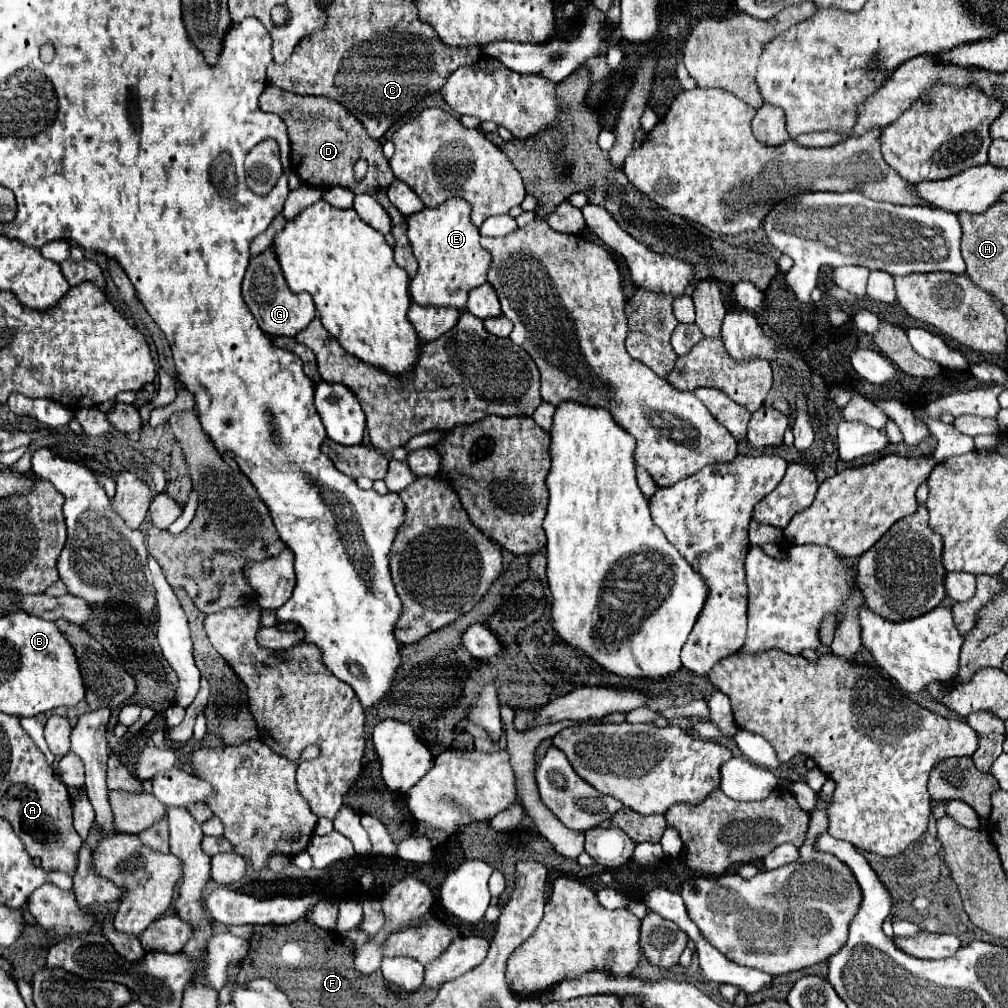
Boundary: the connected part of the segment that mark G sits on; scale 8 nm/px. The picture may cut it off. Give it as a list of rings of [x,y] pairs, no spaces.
[[[268,247],[266,251],[250,259],[246,277],[242,281],[242,297],[248,309],[252,311],[252,315],[256,317],[260,329],[272,337],[296,337],[316,317],[316,309],[308,293],[292,295],[292,291],[288,291],[288,285],[280,271],[280,263],[276,259],[274,247]]]

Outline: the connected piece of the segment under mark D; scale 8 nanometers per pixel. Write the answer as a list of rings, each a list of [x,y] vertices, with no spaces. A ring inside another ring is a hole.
[[[268,85],[264,89],[264,93],[260,95],[260,109],[280,115],[282,121],[286,123],[286,127],[290,131],[290,143],[292,143],[292,169],[306,185],[320,187],[320,189],[332,189],[332,187],[340,185],[340,187],[350,189],[356,195],[368,193],[388,211],[390,221],[392,221],[392,235],[396,239],[394,261],[402,269],[406,269],[406,273],[412,279],[418,271],[418,261],[414,259],[414,253],[406,239],[406,219],[404,217],[410,217],[412,213],[422,211],[424,203],[406,183],[400,183],[398,179],[394,181],[388,159],[382,155],[382,143],[372,141],[370,135],[366,133],[364,125],[360,123],[360,119],[356,119],[350,111],[346,111],[344,105],[340,105],[332,99],[296,95],[296,93],[288,93],[278,87]],[[358,159],[368,161],[368,173],[362,181],[356,181],[356,177],[354,177],[354,163]],[[386,191],[388,191],[388,197],[386,197]]]

